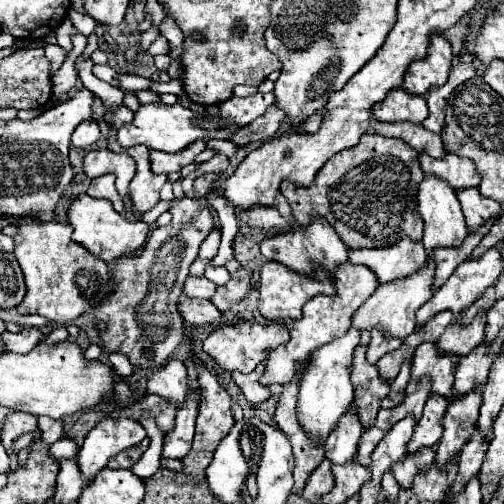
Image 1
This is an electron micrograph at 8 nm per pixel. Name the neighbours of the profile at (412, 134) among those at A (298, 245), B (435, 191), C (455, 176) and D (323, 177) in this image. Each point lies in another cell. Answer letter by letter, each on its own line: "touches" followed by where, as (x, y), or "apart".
A: apart
B: apart
C: touches (431, 156)
D: touches (400, 138)

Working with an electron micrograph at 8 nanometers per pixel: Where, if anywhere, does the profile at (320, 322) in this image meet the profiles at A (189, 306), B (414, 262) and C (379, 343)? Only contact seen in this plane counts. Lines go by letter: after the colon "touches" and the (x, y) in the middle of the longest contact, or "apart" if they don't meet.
A: apart
B: touches (367, 267)
C: apart

